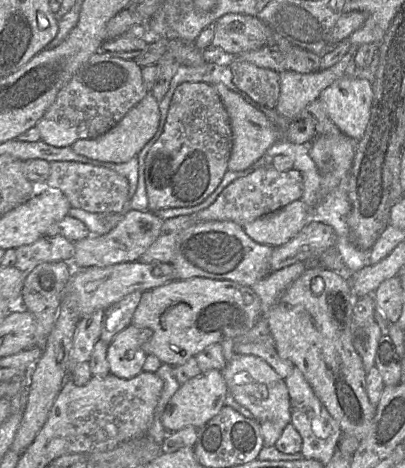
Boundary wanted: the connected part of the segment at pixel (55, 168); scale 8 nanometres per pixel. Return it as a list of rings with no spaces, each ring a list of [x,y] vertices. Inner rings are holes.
[[[69,161],[51,162],[49,176],[44,187],[48,190],[61,191],[72,208],[79,208],[90,213],[122,213],[125,208],[128,209],[128,180],[105,167]]]

